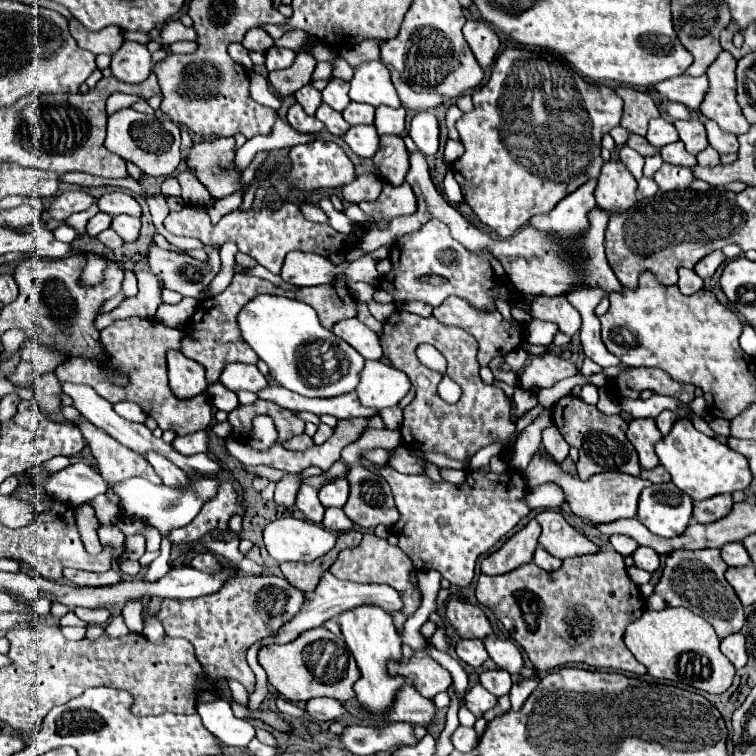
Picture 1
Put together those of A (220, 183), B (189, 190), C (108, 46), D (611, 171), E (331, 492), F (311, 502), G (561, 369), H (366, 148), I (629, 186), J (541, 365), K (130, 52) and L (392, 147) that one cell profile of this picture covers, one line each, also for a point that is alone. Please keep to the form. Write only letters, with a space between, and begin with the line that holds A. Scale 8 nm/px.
A
B
C
D I
E
F
G J
H
K
L

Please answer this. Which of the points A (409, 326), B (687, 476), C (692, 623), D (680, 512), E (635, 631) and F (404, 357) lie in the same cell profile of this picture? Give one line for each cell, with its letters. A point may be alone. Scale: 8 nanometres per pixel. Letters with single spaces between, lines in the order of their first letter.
A F
B
C E
D

